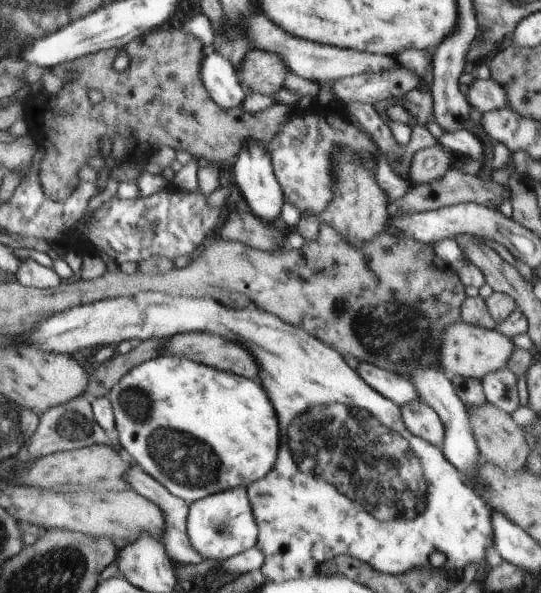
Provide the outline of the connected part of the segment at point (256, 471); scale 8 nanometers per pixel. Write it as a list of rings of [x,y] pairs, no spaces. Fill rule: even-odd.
[[[167,356],[136,366],[109,389],[119,440],[130,457],[174,496],[194,504],[212,494],[248,488],[266,478],[279,461],[283,432],[274,402],[266,398],[266,387],[232,372],[194,362],[192,358]]]

